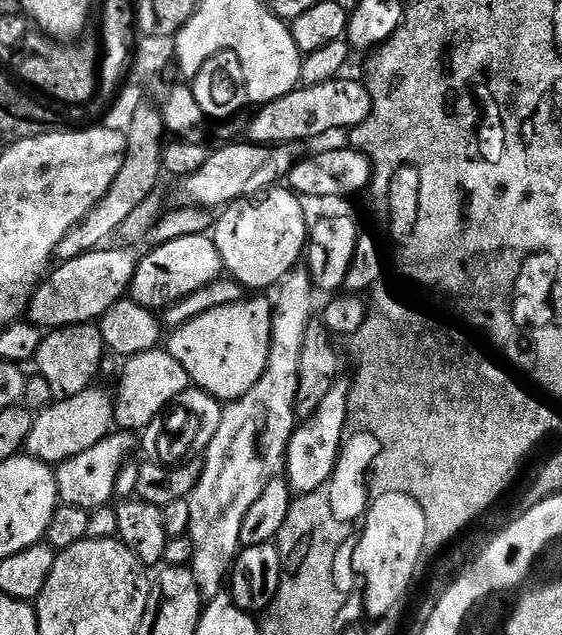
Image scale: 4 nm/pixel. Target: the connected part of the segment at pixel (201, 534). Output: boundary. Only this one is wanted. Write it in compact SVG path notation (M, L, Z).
M295 268L282 279L277 287L278 302L273 303L274 319L272 320L272 340L270 341L270 359L264 368L264 376L252 384L244 396L234 402L225 403L220 420L220 428L216 428L216 436L212 436L212 444L206 449L202 463L202 475L196 488L189 497L191 506L191 522L188 531L190 543L194 545L192 569L198 587L202 590L203 599L209 600L223 593L224 583L240 553L240 527L244 525L244 516L248 516L248 508L256 504L260 492L268 488L268 484L279 477L286 461L286 449L294 436L296 419L294 405L298 391L300 376L300 347L304 344L304 332L310 327L314 310L314 302L310 297L316 294L313 280L306 268Z

